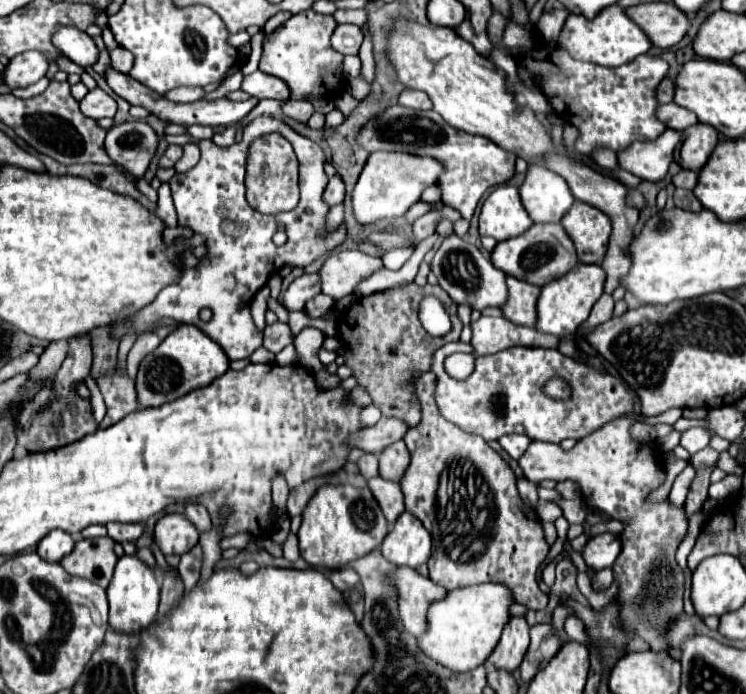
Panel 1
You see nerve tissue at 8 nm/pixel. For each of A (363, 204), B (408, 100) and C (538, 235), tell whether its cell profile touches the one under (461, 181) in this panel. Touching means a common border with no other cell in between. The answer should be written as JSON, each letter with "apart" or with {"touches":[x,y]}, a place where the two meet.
{"A":{"touches":[415,154]},"B":{"touches":[414,108]},"C":"apart"}

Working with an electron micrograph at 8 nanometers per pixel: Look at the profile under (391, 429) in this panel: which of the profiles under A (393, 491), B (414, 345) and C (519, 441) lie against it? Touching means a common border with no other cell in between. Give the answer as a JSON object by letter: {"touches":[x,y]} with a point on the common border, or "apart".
{"A":"apart","B":{"touches":[397,418]},"C":"apart"}

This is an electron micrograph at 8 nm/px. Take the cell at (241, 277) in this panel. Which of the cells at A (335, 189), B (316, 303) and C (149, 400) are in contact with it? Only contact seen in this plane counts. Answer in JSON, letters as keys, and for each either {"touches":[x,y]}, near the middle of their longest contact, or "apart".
{"A":{"touches":[323,194]},"B":"apart","C":{"touches":[209,337]}}

